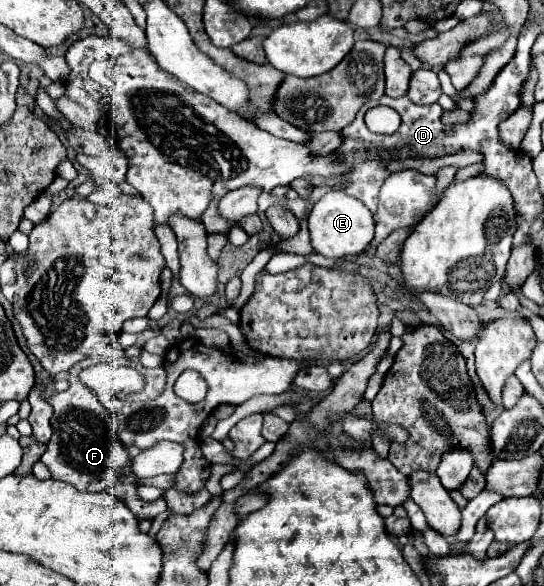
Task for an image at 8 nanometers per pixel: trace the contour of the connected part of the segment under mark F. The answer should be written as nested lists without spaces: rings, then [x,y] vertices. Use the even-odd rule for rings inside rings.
[[[83,359],[81,363],[73,365],[69,369],[69,383],[71,387],[63,393],[55,393],[49,403],[53,405],[55,413],[51,417],[51,427],[53,427],[53,437],[47,445],[47,451],[43,453],[41,461],[49,467],[53,479],[59,481],[67,481],[73,487],[77,487],[79,491],[89,491],[89,493],[97,493],[97,491],[111,491],[115,497],[123,499],[125,505],[133,511],[133,515],[143,517],[143,519],[153,519],[155,515],[167,511],[167,503],[163,497],[159,497],[157,501],[143,501],[137,497],[137,477],[131,471],[131,459],[123,447],[123,443],[117,437],[117,431],[113,427],[113,417],[111,413],[99,403],[97,395],[85,387],[79,379],[79,373],[85,367],[91,367],[99,363],[99,359]],[[117,481],[125,481],[127,483],[119,483],[119,487],[115,485]]]

